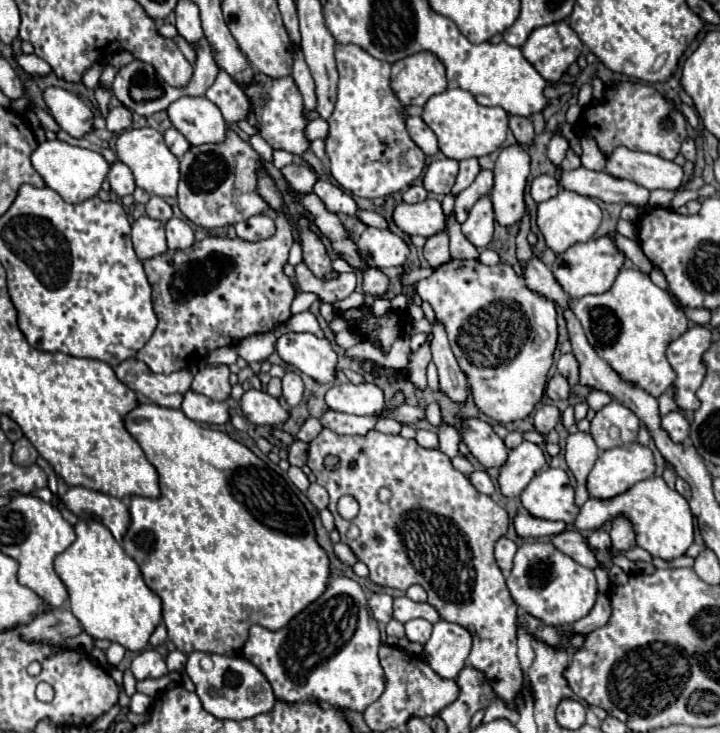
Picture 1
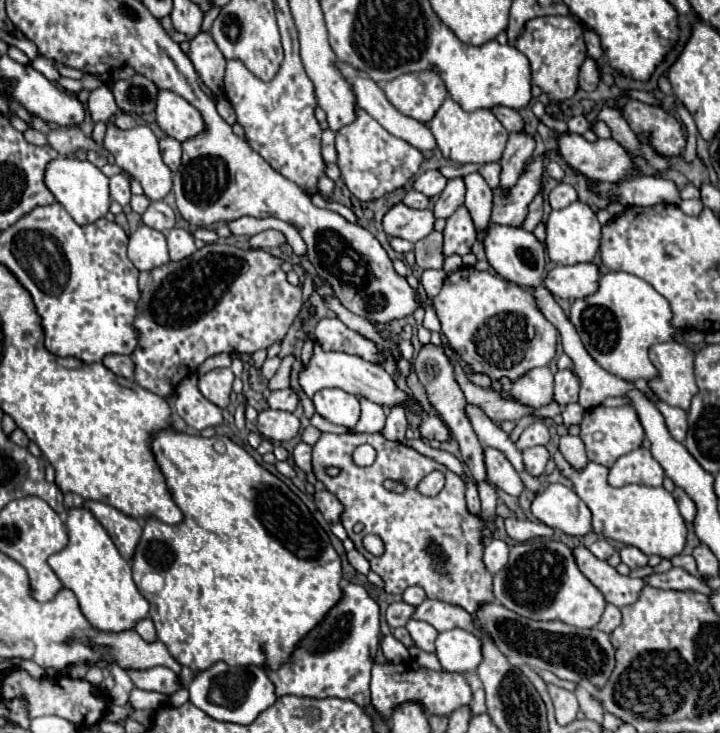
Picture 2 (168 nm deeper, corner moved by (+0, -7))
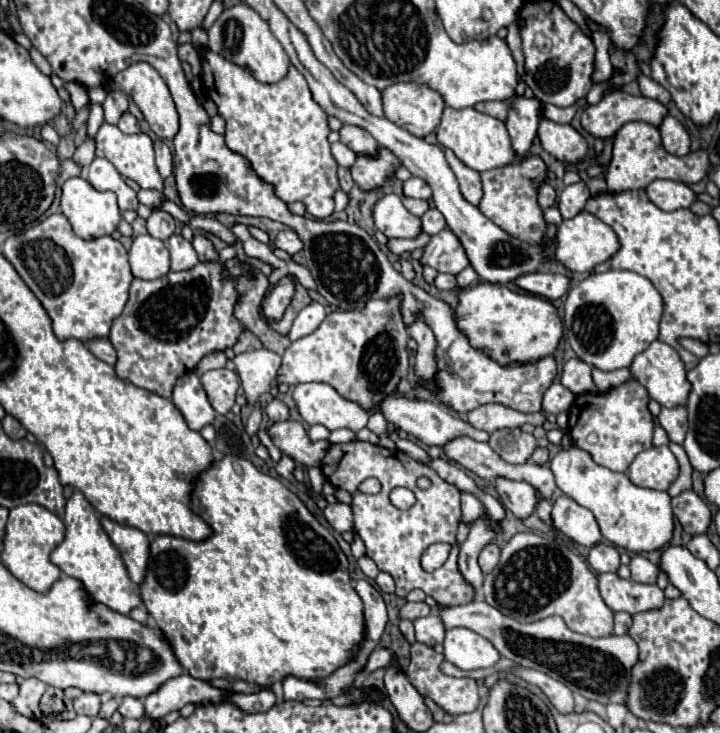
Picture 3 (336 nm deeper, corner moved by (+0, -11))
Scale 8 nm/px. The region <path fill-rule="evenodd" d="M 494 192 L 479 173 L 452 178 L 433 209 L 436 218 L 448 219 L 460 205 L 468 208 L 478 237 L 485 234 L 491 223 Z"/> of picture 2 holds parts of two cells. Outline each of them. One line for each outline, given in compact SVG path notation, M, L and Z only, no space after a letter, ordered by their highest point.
M479 173L464 176L464 184L463 205L468 208L477 236L482 237L491 223L494 192Z
M464 176L452 178L446 184L444 191L440 193L439 198L433 209L433 215L436 218L448 219L465 200Z

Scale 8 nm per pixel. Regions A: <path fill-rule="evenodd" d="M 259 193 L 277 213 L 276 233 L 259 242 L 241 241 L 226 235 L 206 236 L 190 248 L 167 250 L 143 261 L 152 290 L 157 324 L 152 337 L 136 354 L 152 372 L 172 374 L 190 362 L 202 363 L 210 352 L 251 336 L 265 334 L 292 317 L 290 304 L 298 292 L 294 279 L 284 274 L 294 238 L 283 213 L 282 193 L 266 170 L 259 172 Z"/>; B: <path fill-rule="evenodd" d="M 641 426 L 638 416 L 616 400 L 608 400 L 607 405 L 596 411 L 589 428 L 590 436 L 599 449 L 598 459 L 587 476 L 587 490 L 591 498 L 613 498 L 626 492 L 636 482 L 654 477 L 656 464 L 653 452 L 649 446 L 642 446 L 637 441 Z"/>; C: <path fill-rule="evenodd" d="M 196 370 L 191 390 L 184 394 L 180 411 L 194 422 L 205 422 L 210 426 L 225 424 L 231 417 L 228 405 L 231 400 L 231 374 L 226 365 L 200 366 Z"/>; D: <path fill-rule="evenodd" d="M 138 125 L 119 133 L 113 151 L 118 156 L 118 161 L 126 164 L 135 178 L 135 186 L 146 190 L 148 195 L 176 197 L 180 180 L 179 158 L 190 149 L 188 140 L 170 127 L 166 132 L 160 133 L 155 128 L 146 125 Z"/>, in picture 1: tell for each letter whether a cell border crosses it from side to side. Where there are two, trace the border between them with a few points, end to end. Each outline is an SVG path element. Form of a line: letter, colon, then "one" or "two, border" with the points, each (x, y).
A: one
B: two, border (636, 441), (622, 443), (610, 449), (599, 451)
C: two, border (191, 389), (202, 393), (208, 398), (229, 402)
D: two, border (163, 133), (162, 137), (165, 145), (178, 159)

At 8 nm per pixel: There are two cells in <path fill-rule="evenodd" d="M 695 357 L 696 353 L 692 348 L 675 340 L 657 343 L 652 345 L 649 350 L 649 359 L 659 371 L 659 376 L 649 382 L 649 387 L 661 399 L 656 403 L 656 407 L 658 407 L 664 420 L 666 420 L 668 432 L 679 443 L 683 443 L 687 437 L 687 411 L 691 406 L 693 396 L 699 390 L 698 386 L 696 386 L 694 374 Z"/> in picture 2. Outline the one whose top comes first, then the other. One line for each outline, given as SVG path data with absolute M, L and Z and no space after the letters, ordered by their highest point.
M675 340L657 343L652 345L649 350L649 359L659 371L659 376L649 382L649 387L663 403L671 405L671 407L679 407L684 412L689 410L693 396L699 390L694 374L695 357L696 353L692 348Z
M662 401L656 403L660 413L666 420L668 432L672 435L675 441L683 443L687 437L688 425L687 425L687 412L679 407L671 407Z

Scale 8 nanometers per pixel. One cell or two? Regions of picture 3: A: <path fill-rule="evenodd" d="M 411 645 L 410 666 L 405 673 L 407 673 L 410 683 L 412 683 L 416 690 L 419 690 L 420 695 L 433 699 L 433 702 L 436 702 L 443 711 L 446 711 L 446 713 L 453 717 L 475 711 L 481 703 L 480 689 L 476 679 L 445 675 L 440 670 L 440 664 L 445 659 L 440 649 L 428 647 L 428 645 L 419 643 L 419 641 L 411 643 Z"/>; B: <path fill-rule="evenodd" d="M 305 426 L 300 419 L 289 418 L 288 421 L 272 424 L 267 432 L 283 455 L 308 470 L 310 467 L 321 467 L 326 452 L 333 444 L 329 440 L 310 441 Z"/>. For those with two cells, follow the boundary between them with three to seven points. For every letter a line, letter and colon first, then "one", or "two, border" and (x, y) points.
A: one
B: one

